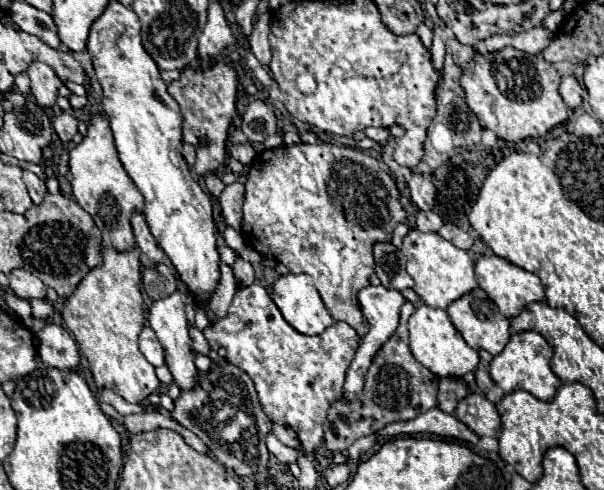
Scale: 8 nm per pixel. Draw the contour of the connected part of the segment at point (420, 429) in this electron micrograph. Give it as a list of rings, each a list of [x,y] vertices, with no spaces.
[[[430,409],[428,413],[422,413],[420,417],[412,419],[412,421],[398,421],[398,423],[390,423],[386,425],[382,431],[376,433],[376,441],[388,439],[388,437],[398,437],[398,435],[418,435],[418,433],[432,433],[444,439],[456,439],[462,443],[470,443],[476,445],[478,443],[478,435],[474,435],[462,421],[458,421],[454,415],[448,415],[444,411]]]

